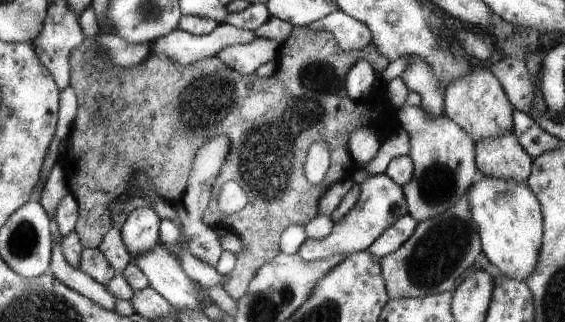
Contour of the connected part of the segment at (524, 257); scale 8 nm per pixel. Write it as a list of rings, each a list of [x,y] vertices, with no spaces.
[[[477,172],[475,182],[467,190],[467,202],[471,208],[471,220],[477,226],[481,238],[481,250],[485,258],[495,264],[501,274],[525,282],[537,264],[543,242],[543,208],[527,180],[517,182],[513,178],[505,180]]]

